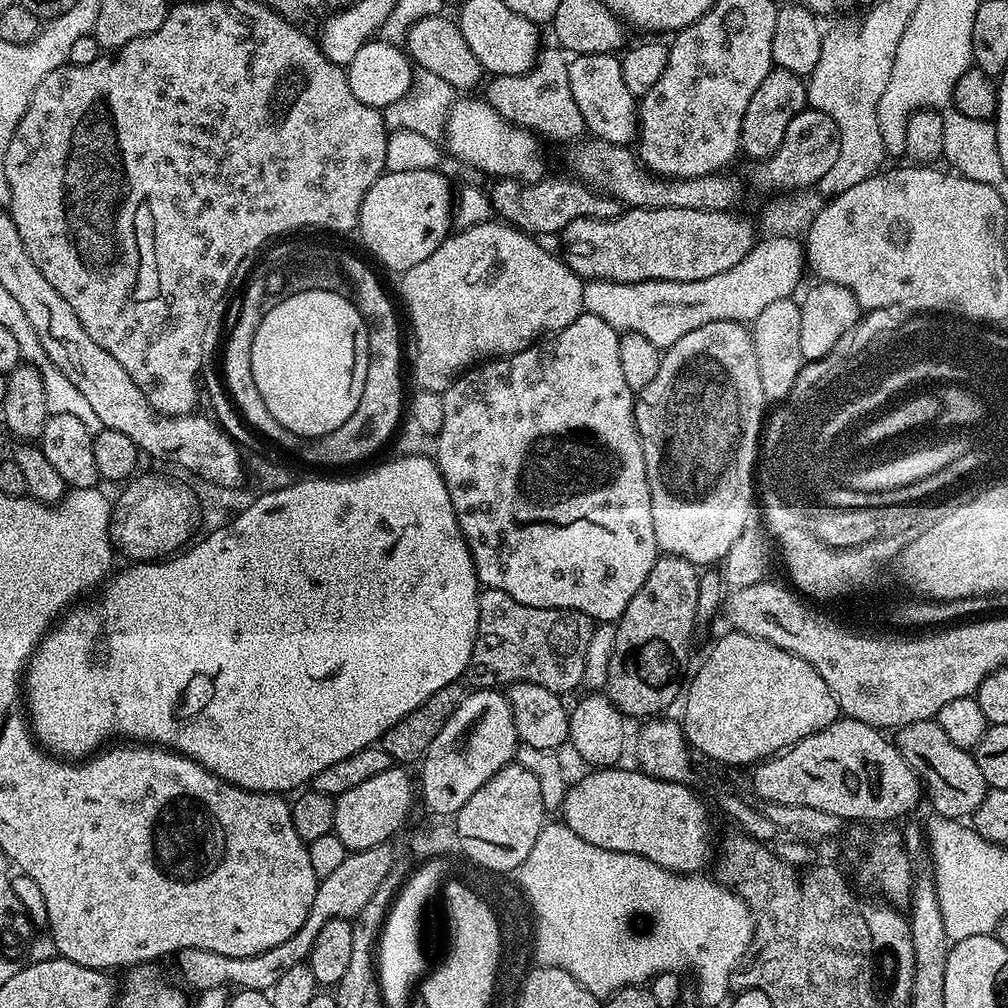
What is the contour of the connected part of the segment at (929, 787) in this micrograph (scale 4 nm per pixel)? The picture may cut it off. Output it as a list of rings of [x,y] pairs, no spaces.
[[[935,719],[907,724],[895,733],[894,743],[900,749],[902,758],[906,758],[906,762],[920,777],[926,800],[932,803],[931,811],[935,815],[960,820],[971,817],[978,810],[989,792],[989,786],[982,778],[982,770],[978,770],[976,757],[969,749],[954,746],[946,738],[946,730],[942,730]]]

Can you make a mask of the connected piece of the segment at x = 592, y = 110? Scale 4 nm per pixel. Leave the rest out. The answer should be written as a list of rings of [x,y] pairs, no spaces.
[[[611,52],[573,55],[568,61],[568,77],[570,91],[574,93],[574,103],[578,105],[578,110],[582,110],[585,129],[595,139],[625,146],[637,139],[638,100],[630,94],[630,90],[626,90],[619,55]]]

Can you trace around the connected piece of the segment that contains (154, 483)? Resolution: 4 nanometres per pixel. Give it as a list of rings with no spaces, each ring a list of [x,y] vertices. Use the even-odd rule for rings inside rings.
[[[139,476],[121,487],[125,488],[112,504],[108,533],[112,535],[115,551],[129,556],[129,561],[159,562],[179,553],[197,535],[196,519],[200,516],[201,501],[195,491],[180,480],[171,480],[168,476]]]

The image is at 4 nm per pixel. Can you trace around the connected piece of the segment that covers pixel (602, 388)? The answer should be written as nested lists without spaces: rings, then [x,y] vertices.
[[[581,314],[561,332],[549,335],[513,356],[492,358],[469,368],[442,393],[446,418],[442,418],[442,430],[436,437],[437,452],[434,459],[446,482],[458,526],[468,543],[476,576],[484,588],[502,590],[510,594],[514,602],[522,602],[522,606],[569,608],[586,614],[593,622],[615,622],[624,613],[626,606],[630,606],[630,598],[638,594],[657,560],[646,458],[642,454],[642,442],[632,413],[634,393],[630,386],[626,386],[626,378],[622,375],[620,338],[621,333],[602,322],[602,318]]]

